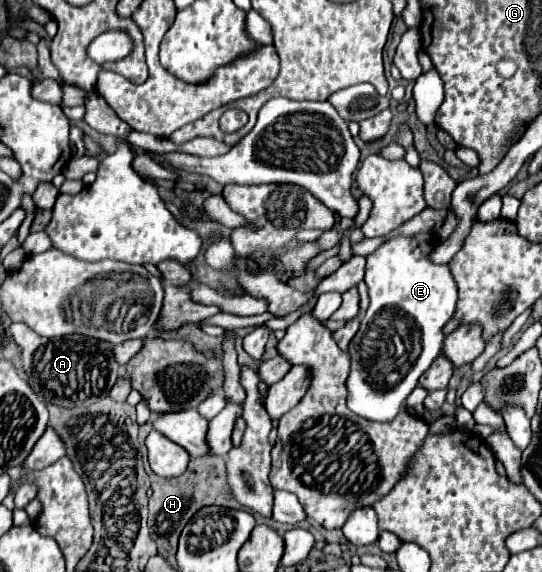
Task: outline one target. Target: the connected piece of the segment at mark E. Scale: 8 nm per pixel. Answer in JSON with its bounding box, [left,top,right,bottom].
[348,233,458,421]

